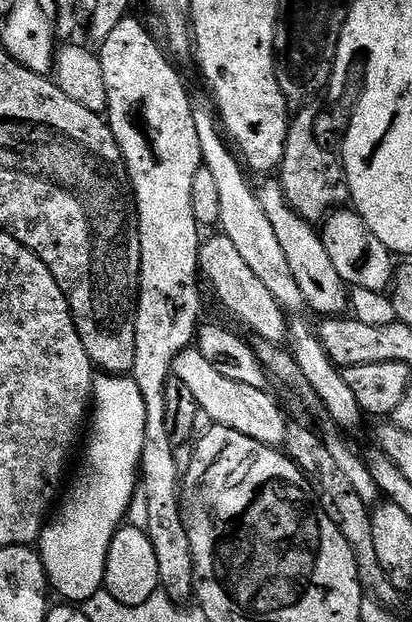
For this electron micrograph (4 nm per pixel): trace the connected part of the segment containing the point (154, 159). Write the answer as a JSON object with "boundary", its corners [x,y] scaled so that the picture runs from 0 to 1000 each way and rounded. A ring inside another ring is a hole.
{"boundary":[[[306,26],[303,29],[299,29],[299,32],[294,32],[294,35],[289,35],[289,39],[279,42],[277,51],[267,51],[267,58],[257,58],[257,64],[252,68],[240,69],[238,92],[243,101],[248,103],[248,122],[257,129],[257,154],[262,156],[257,195],[265,206],[277,212],[277,225],[286,225],[286,238],[296,244],[296,251],[301,252],[301,262],[306,264],[306,270],[311,272],[311,289],[320,294],[320,317],[330,320],[330,357],[335,362],[340,362],[340,365],[335,367],[335,379],[340,381],[340,481],[330,484],[330,571],[325,572],[325,592],[320,593],[316,605],[335,617],[335,624],[345,630],[345,650],[354,650],[354,707],[350,709],[350,725],[345,727],[345,740],[340,741],[340,759],[335,764],[340,773],[335,781],[335,794],[337,799],[350,802],[350,809],[354,810],[354,842],[347,846],[347,850],[364,862],[364,875],[374,875],[374,895],[383,899],[383,926],[388,928],[388,949],[396,950],[396,953],[405,955],[420,968],[430,971],[447,971],[454,969],[454,961],[464,963],[468,960],[476,945],[476,934],[471,932],[471,894],[461,887],[461,862],[451,862],[451,842],[447,841],[447,838],[442,836],[442,830],[437,828],[437,783],[442,780],[442,760],[437,760],[437,757],[432,756],[432,749],[427,749],[422,743],[422,723],[417,709],[413,707],[413,695],[403,695],[403,617],[408,616],[410,608],[420,606],[417,587],[422,585],[422,579],[432,574],[432,571],[437,571],[437,568],[442,568],[447,563],[459,561],[459,558],[468,555],[471,545],[481,535],[481,526],[488,523],[490,518],[490,513],[485,513],[485,460],[490,466],[490,453],[485,449],[485,392],[490,387],[490,370],[488,365],[476,362],[476,355],[471,354],[471,334],[461,328],[461,302],[471,302],[471,277],[481,277],[481,270],[490,265],[493,254],[490,241],[483,236],[478,207],[471,203],[471,180],[466,178],[466,169],[471,164],[466,158],[456,159],[456,145],[451,140],[447,140],[447,132],[442,127],[437,127],[434,116],[427,114],[422,108],[417,108],[420,95],[410,92],[410,88],[403,85],[400,76],[391,72],[391,69],[383,66],[383,61],[383,69],[379,69],[376,58],[369,56],[367,51],[359,50],[357,45],[350,43],[335,31],[320,27],[323,26]]]}

